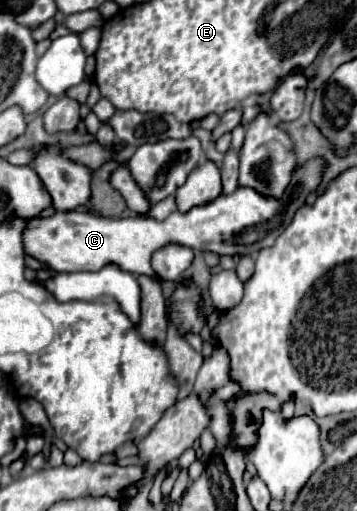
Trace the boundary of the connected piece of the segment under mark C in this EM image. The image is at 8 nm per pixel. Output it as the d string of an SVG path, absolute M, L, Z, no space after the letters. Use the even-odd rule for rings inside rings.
M311 158L311 160L307 160L305 164L299 164L297 166L297 170L293 172L293 180L291 180L291 184L289 184L289 188L285 190L285 196L281 196L281 200L273 200L273 196L261 196L261 192L253 192L253 188L237 188L233 194L221 194L217 200L213 200L213 202L209 202L209 204L205 204L205 206L197 206L197 208L191 208L189 212L173 212L169 218L165 218L165 220L155 220L155 218L143 218L143 216L137 216L137 218L105 218L105 216L99 216L99 214L93 214L93 212L87 212L87 210L83 210L83 212L55 212L55 214L51 214L51 216L47 216L47 218L29 218L29 220L25 220L25 232L23 232L23 244L25 244L25 254L27 256L33 256L33 258L37 258L41 264L47 264L51 270L55 270L55 272L95 272L95 270L99 270L99 268L103 268L105 264L109 264L109 262L113 262L113 264L119 264L123 270L127 270L127 272L131 272L131 274L145 274L145 276L149 276L149 278L153 278L153 280L157 280L157 282L161 282L159 278L157 278L157 274L153 272L153 268L151 268L151 254L155 252L155 250L159 250L161 246L165 246L165 244L183 244L183 246L189 246L189 248L193 248L193 250L201 250L201 252L215 252L215 254L229 254L229 256L233 256L233 254L251 254L251 252L255 252L257 248L261 250L261 248L267 248L267 246L273 246L273 242L275 242L275 238L285 230L285 226L293 220L293 216L295 216L295 212L297 212L297 208L301 208L303 204L305 204L305 198L307 198L307 194L311 194L311 192L315 192L317 188L319 188L319 184L321 184L321 180L323 180L323 172L325 172L325 160L323 158ZM273 216L275 216L275 232L271 230L269 232L269 228L265 228L265 226L269 226L271 222L273 222ZM253 226L259 226L259 228L265 228L265 232L263 232L263 236L259 238L259 242L255 242L255 244L239 244L239 242L235 242L235 238L241 234L241 232L245 232L247 228L253 228Z

